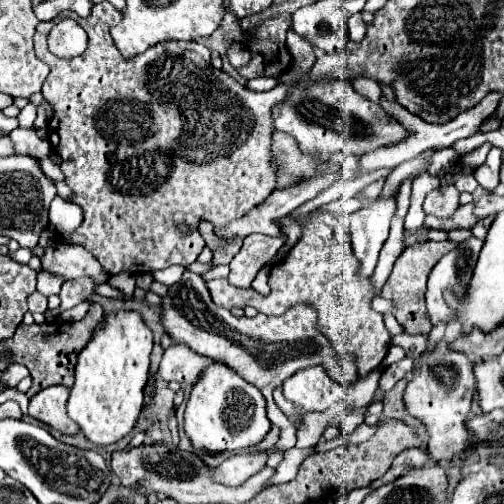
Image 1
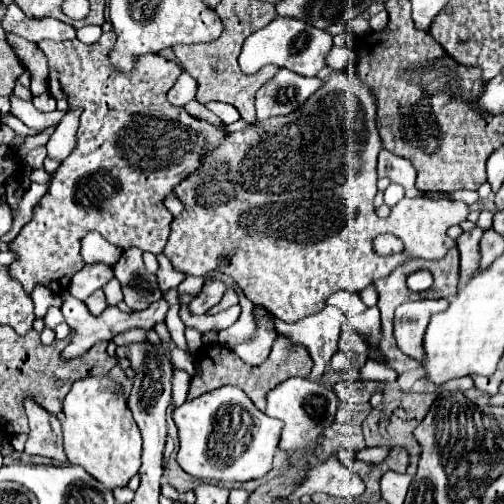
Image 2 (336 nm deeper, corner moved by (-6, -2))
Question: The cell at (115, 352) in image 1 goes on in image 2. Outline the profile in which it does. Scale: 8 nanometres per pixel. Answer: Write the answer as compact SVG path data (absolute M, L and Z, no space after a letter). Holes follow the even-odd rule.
M83 378L73 384L63 400L63 450L73 466L83 466L107 490L123 488L141 466L141 434L119 386L103 378Z

